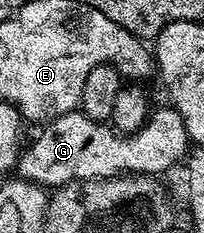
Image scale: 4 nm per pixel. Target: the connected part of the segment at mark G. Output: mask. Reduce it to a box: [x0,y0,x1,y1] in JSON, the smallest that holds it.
[16,106,188,188]

